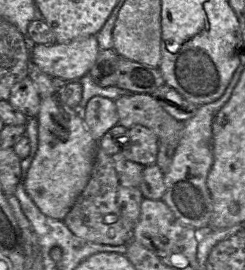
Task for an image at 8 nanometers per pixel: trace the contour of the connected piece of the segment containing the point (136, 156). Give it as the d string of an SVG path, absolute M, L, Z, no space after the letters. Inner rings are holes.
M135 125L128 129L127 140L121 153L126 159L143 166L156 164L158 138L151 129Z

